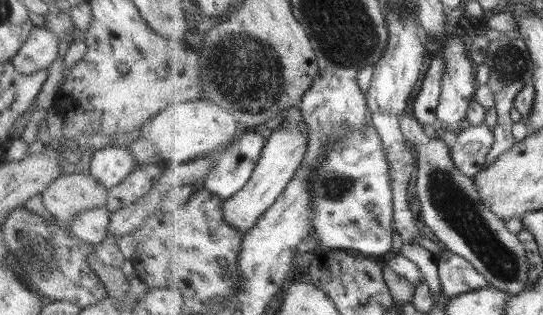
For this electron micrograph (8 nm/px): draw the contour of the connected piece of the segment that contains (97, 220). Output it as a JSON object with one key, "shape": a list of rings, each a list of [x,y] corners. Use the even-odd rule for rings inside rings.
{"shape":[[[106,207],[82,211],[67,223],[69,231],[81,241],[99,248],[107,234],[109,213]]]}

